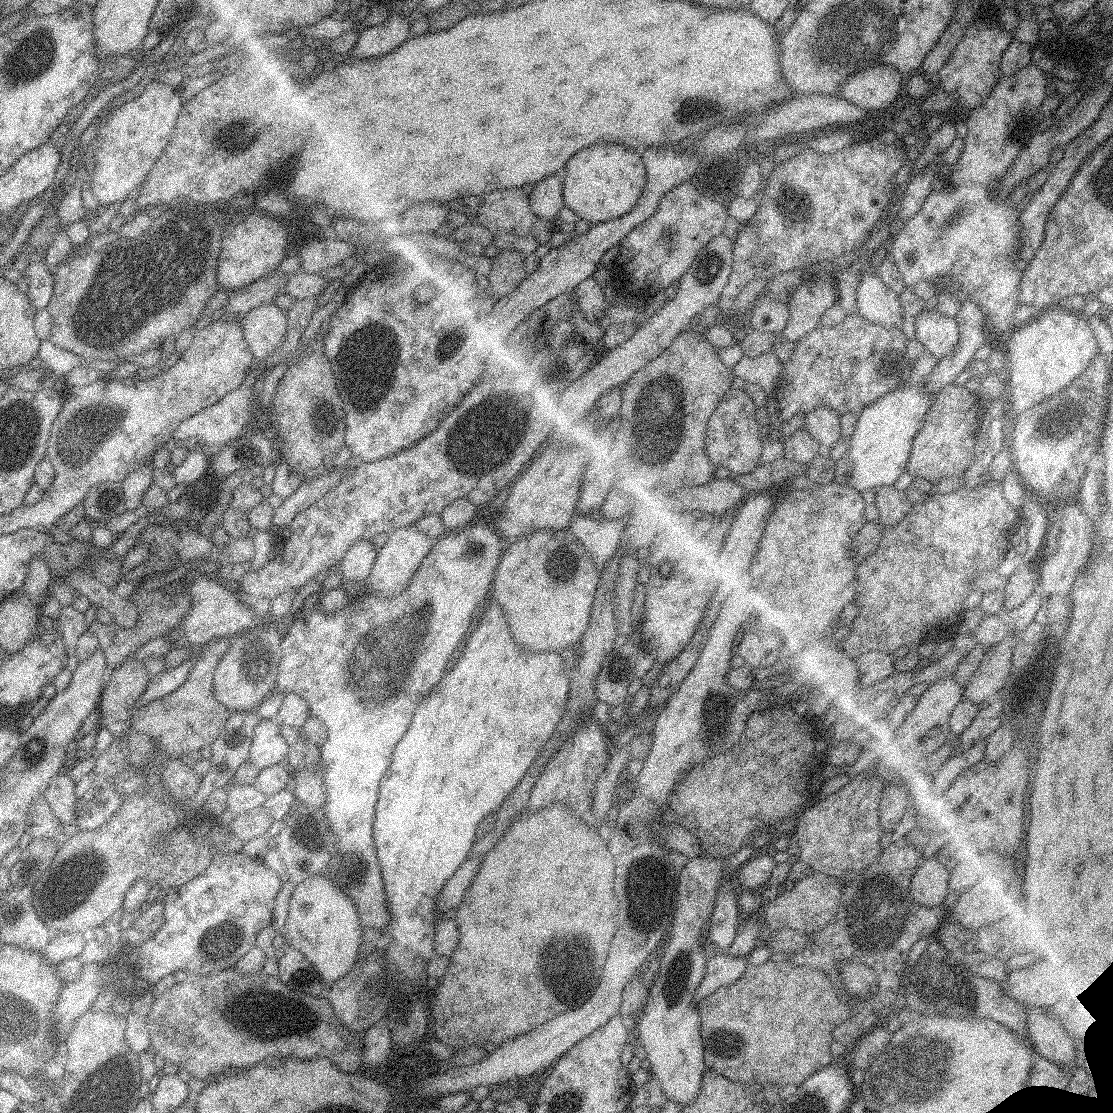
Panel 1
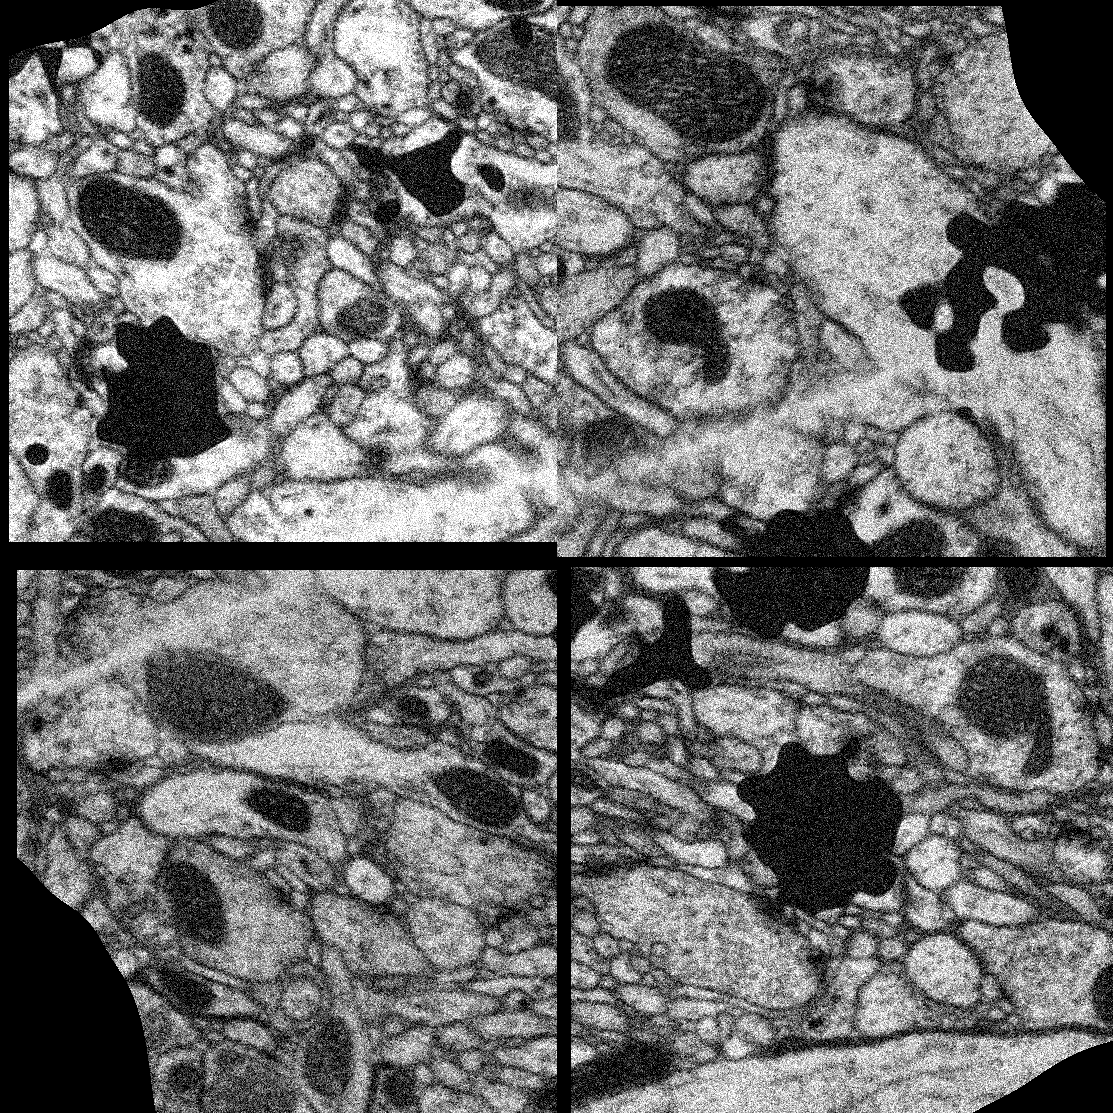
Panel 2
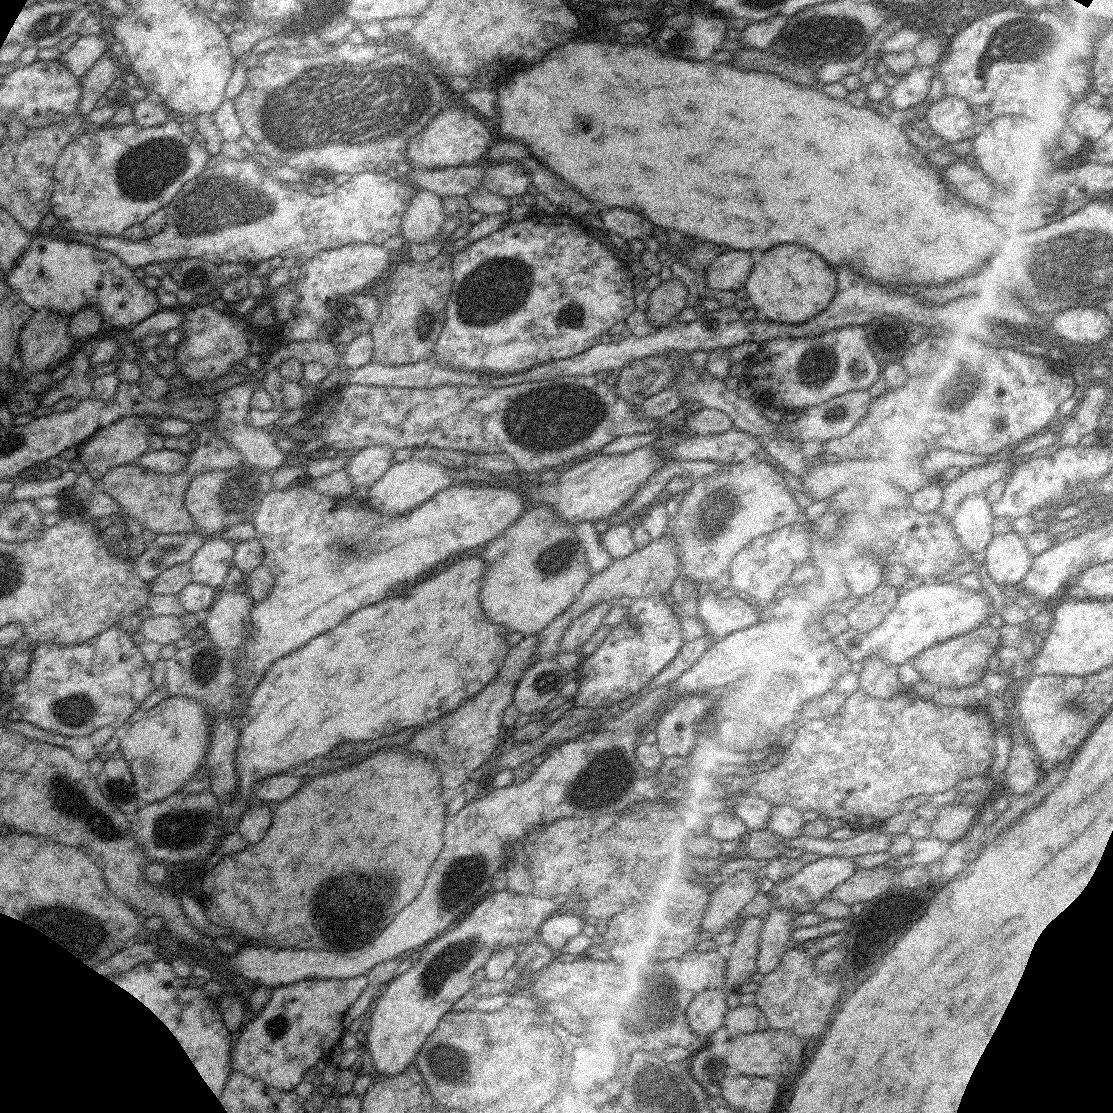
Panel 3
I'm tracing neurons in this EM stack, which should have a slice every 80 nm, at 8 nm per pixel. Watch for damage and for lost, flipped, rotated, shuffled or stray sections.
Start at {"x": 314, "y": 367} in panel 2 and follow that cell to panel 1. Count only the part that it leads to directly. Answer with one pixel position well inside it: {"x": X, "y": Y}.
{"x": 270, "y": 748}

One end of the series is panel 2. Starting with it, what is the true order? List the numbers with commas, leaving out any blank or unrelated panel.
2, 3, 1

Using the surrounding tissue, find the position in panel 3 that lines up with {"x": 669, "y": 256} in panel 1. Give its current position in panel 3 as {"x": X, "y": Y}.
{"x": 806, "y": 380}

